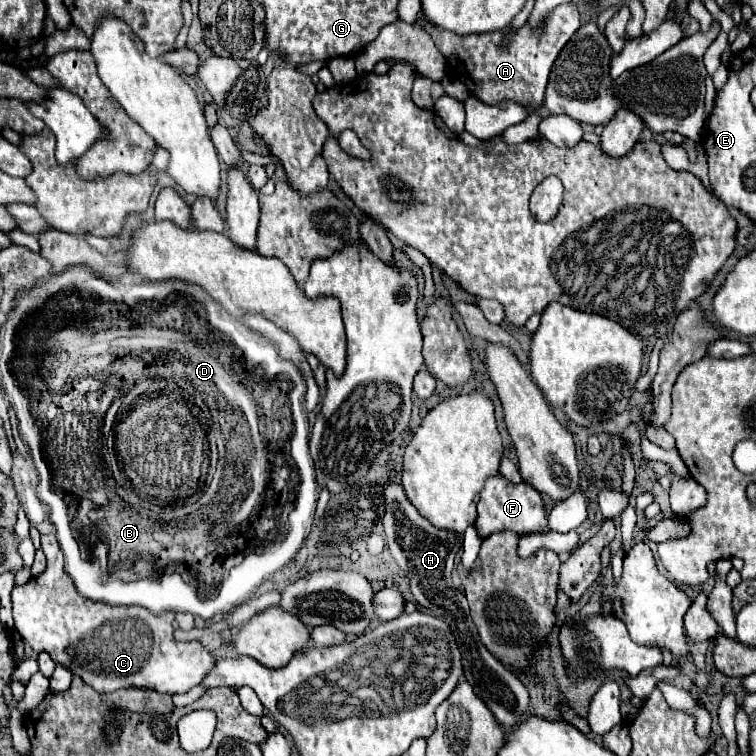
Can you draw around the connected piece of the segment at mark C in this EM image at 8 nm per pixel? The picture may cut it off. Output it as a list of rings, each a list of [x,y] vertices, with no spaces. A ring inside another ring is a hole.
[[[55,533],[41,535],[41,549],[43,549],[43,553],[45,553],[45,557],[47,557],[47,569],[45,569],[45,573],[39,575],[39,577],[31,577],[29,583],[25,583],[23,587],[15,587],[13,593],[11,593],[11,597],[13,597],[15,629],[19,631],[19,635],[23,637],[23,641],[29,643],[37,653],[47,651],[57,663],[61,663],[63,667],[67,667],[69,671],[73,671],[73,675],[83,677],[83,681],[89,683],[91,687],[95,687],[95,691],[99,691],[99,693],[113,693],[113,691],[117,691],[117,689],[125,689],[125,687],[131,687],[131,685],[135,685],[135,687],[151,687],[151,689],[155,689],[155,691],[159,689],[161,693],[187,693],[191,687],[203,683],[203,679],[205,679],[205,677],[209,675],[209,671],[215,667],[215,657],[213,657],[213,653],[211,653],[209,649],[205,649],[199,641],[179,643],[179,641],[173,639],[173,625],[171,625],[171,621],[175,619],[175,613],[167,611],[167,613],[161,613],[161,615],[153,615],[153,613],[149,613],[149,611],[143,609],[143,607],[121,607],[121,605],[109,605],[109,603],[95,603],[95,601],[91,601],[91,599],[79,595],[77,589],[75,589],[73,579],[65,573],[63,553],[61,553],[61,549],[59,549],[59,545],[57,545]]]

